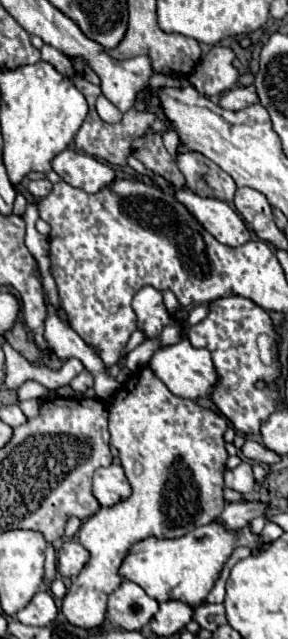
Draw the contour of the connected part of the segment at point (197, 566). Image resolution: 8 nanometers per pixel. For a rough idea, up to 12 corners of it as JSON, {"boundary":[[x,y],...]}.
{"boundary":[[220,522],[136,542],[124,580],[158,602],[206,600],[236,546],[266,548]]}

